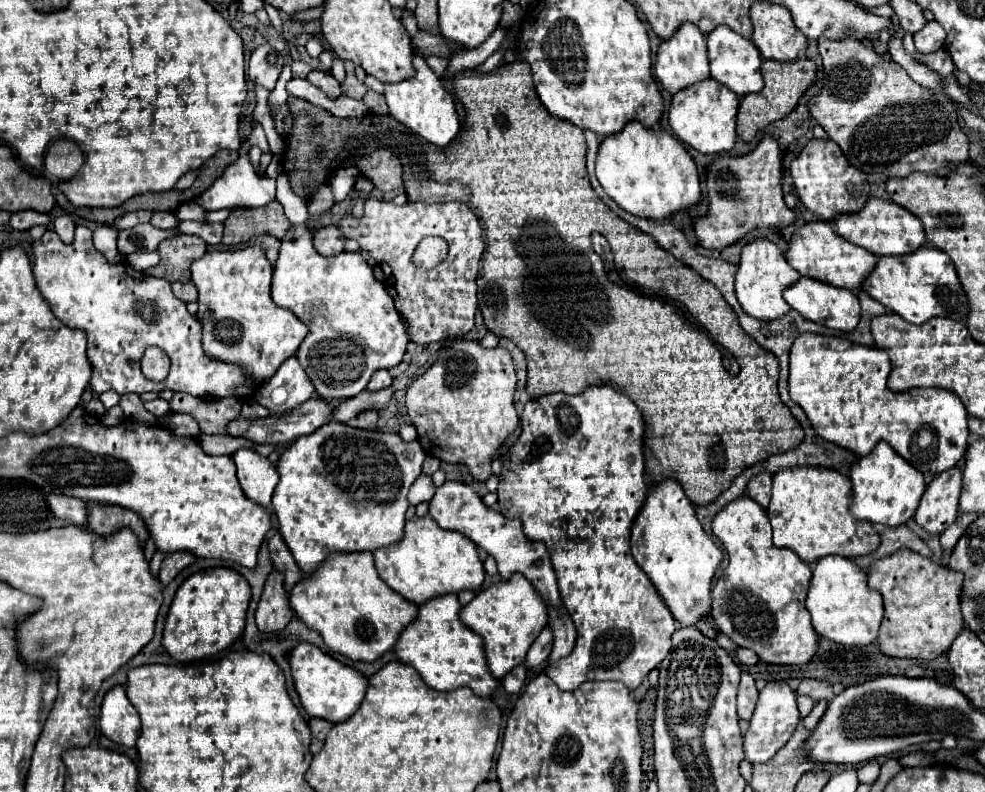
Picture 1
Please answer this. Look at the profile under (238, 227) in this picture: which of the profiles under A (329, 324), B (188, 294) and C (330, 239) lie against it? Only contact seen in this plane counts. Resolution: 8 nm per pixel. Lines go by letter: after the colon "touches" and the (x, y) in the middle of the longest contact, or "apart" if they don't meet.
A: touches (285, 233)
B: apart
C: apart

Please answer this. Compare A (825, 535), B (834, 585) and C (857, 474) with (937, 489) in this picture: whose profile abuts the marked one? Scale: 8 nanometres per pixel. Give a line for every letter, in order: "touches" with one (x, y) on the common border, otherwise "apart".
A: apart
B: apart
C: touches (919, 501)

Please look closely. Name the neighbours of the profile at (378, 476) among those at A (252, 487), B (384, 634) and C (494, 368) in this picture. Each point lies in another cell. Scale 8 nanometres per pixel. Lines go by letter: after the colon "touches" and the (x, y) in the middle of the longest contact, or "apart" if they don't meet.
A: touches (275, 485)
B: touches (340, 551)
C: touches (422, 447)

